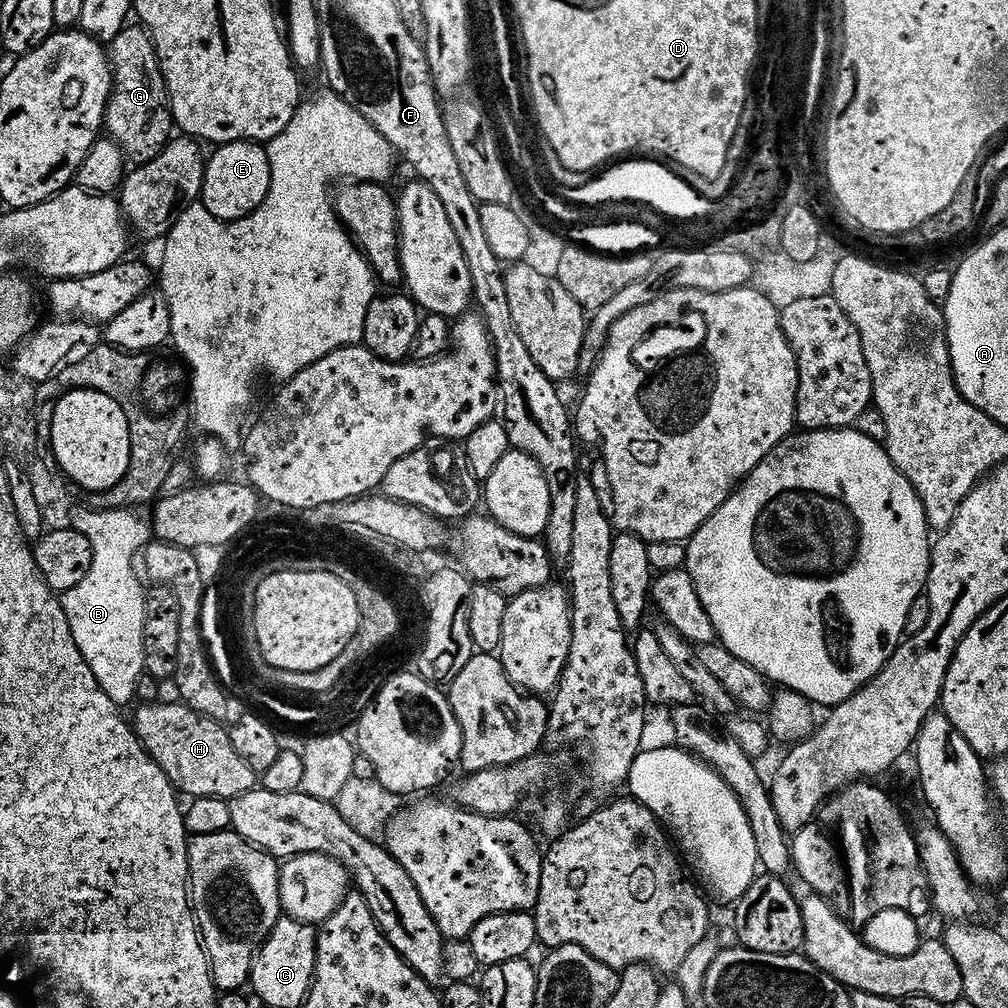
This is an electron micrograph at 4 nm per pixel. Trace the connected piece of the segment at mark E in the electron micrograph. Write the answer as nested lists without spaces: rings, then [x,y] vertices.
[[[256,142],[222,144],[213,152],[216,153],[207,157],[204,170],[204,190],[202,193],[204,208],[212,217],[221,222],[247,220],[253,212],[257,212],[268,201],[272,185],[272,167],[268,161],[268,153]]]

